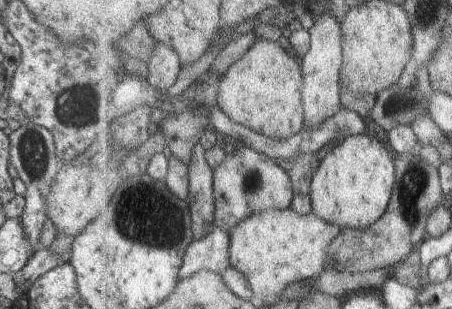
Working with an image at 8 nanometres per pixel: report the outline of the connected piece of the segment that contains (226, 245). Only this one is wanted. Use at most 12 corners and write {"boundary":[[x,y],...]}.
{"boundary":[[216,227],[189,247],[181,282],[201,270],[226,272],[233,236]]}

